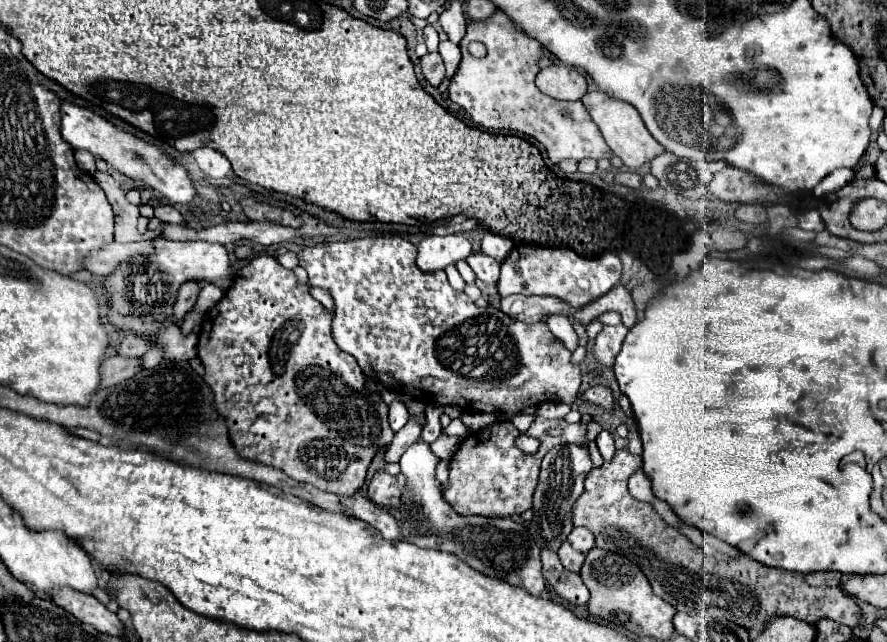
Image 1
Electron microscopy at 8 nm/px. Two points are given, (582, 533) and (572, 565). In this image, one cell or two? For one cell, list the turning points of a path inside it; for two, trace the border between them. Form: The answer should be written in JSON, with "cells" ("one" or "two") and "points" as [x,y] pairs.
{"cells":"two","points":[[567,541],[571,543],[571,546],[573,546],[575,550],[578,550],[579,552],[582,552],[586,555]]}

